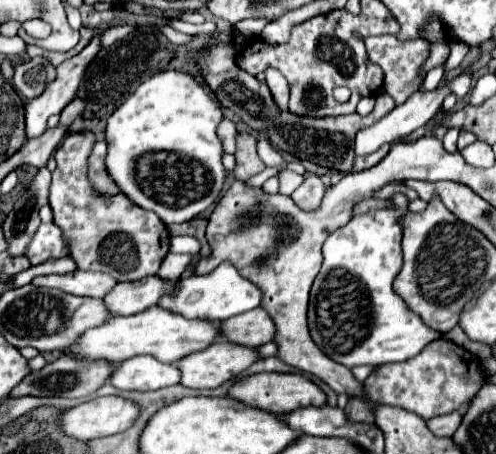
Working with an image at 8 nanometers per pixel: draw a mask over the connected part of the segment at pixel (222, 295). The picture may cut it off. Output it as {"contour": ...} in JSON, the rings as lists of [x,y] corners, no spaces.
{"contour":[[[221,263],[209,275],[193,275],[193,277],[181,279],[179,289],[173,295],[165,295],[159,301],[159,305],[185,315],[187,319],[201,317],[201,319],[211,319],[211,321],[225,321],[233,315],[239,315],[239,313],[259,307],[261,305],[261,289],[257,285],[249,283],[247,279],[243,279],[231,263]]]}

